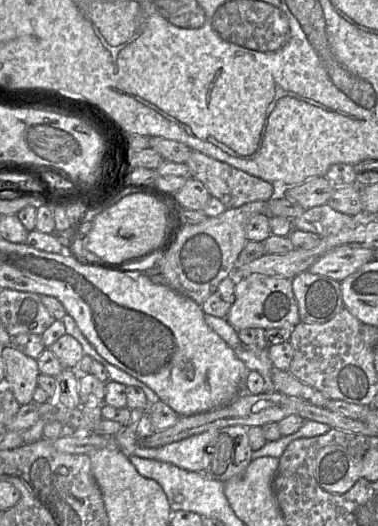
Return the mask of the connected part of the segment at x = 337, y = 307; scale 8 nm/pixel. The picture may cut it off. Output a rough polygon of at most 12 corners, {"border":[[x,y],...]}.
{"border":[[304,271],[291,282],[301,322],[344,308],[341,284]]}

